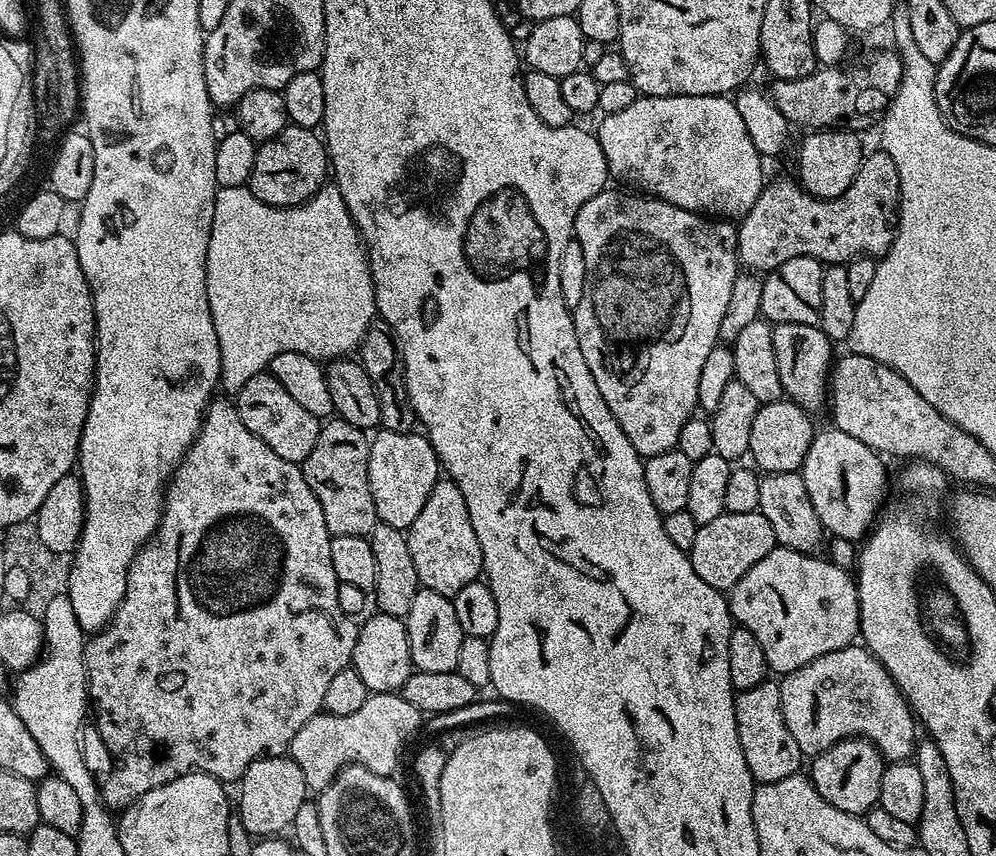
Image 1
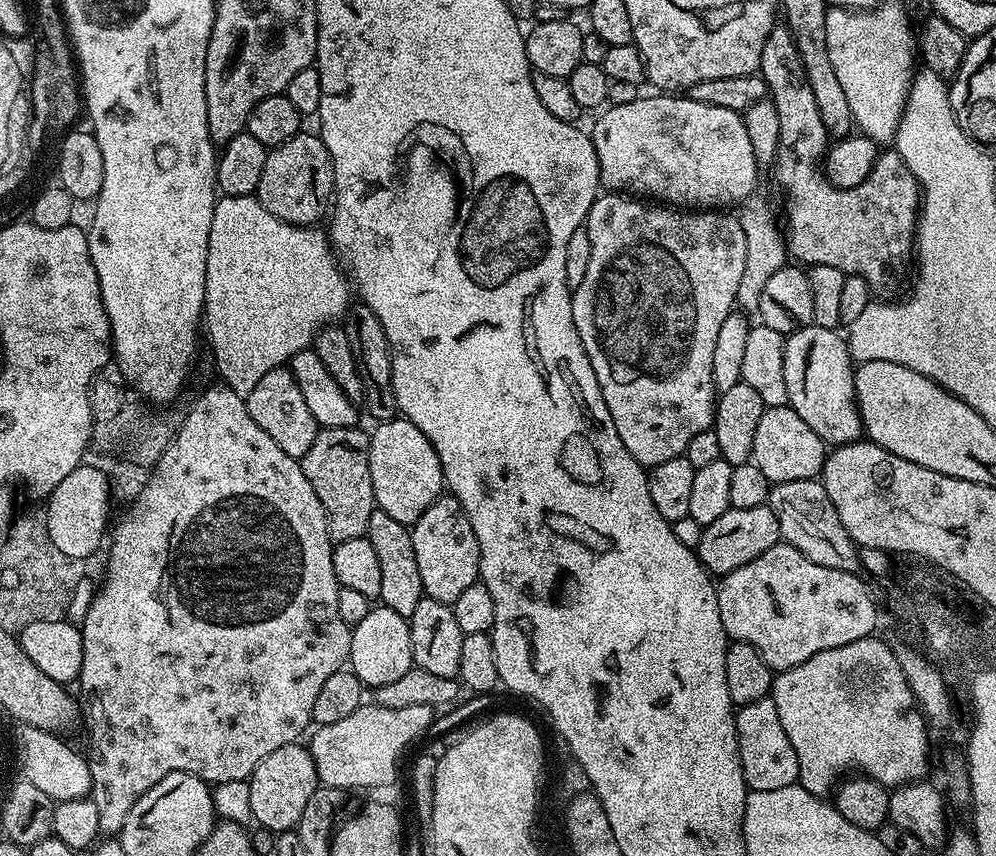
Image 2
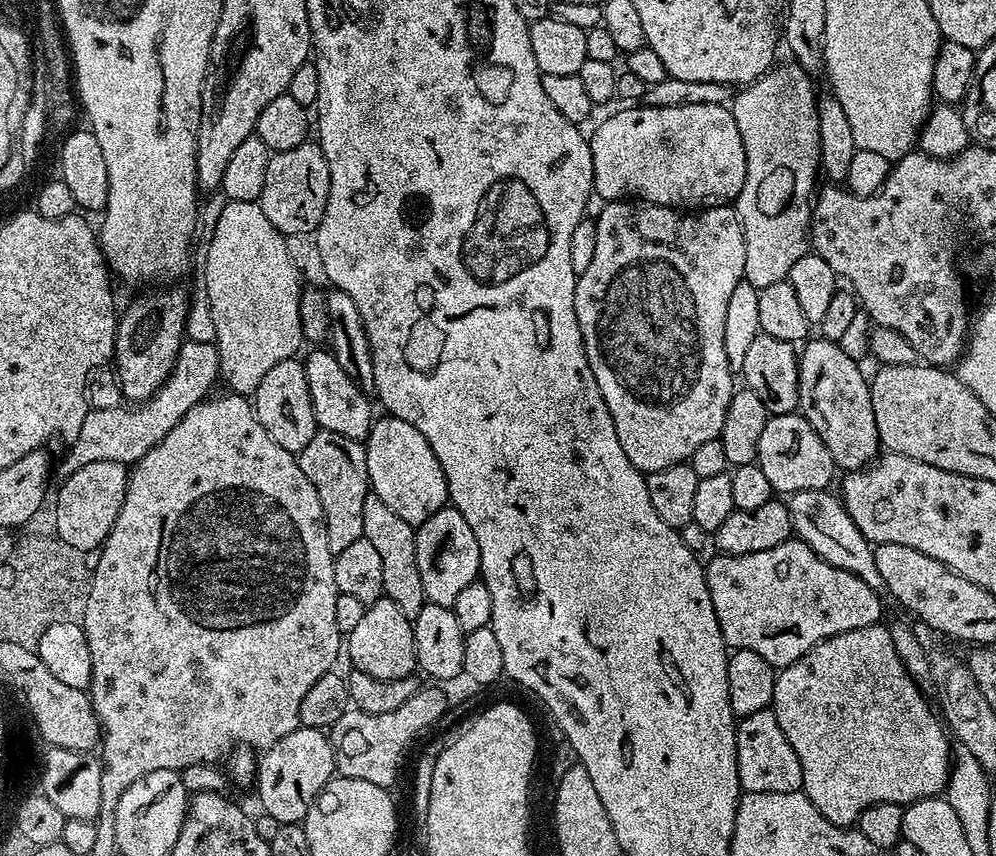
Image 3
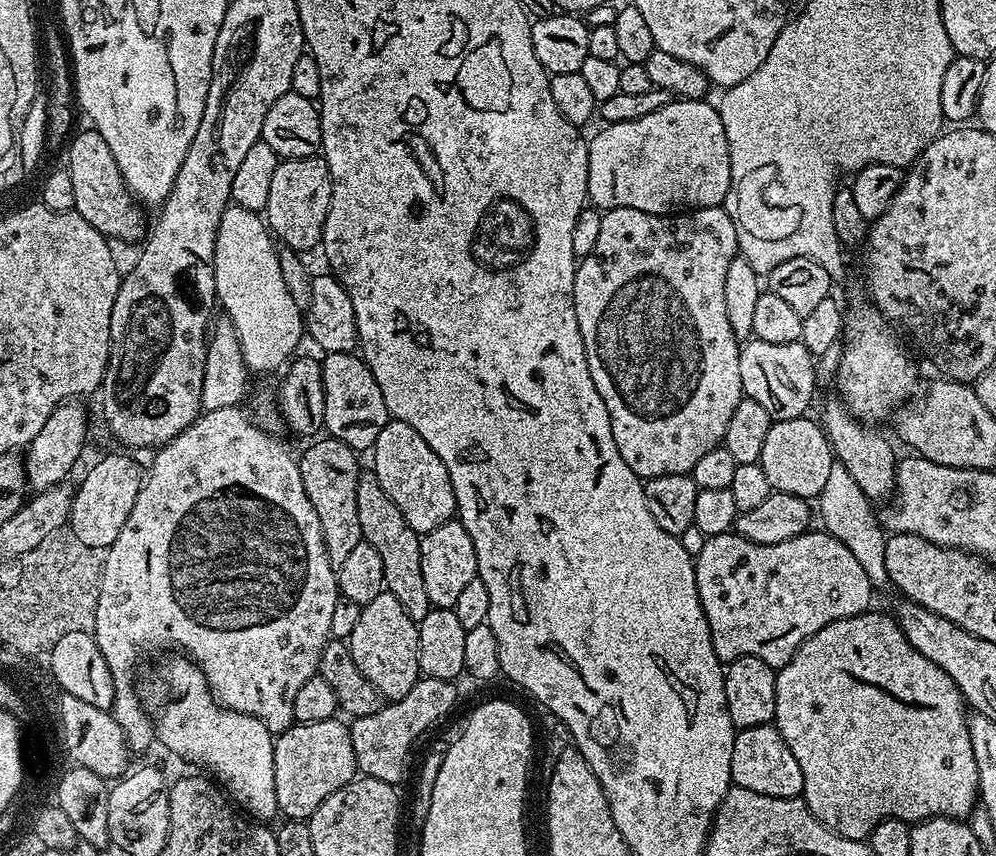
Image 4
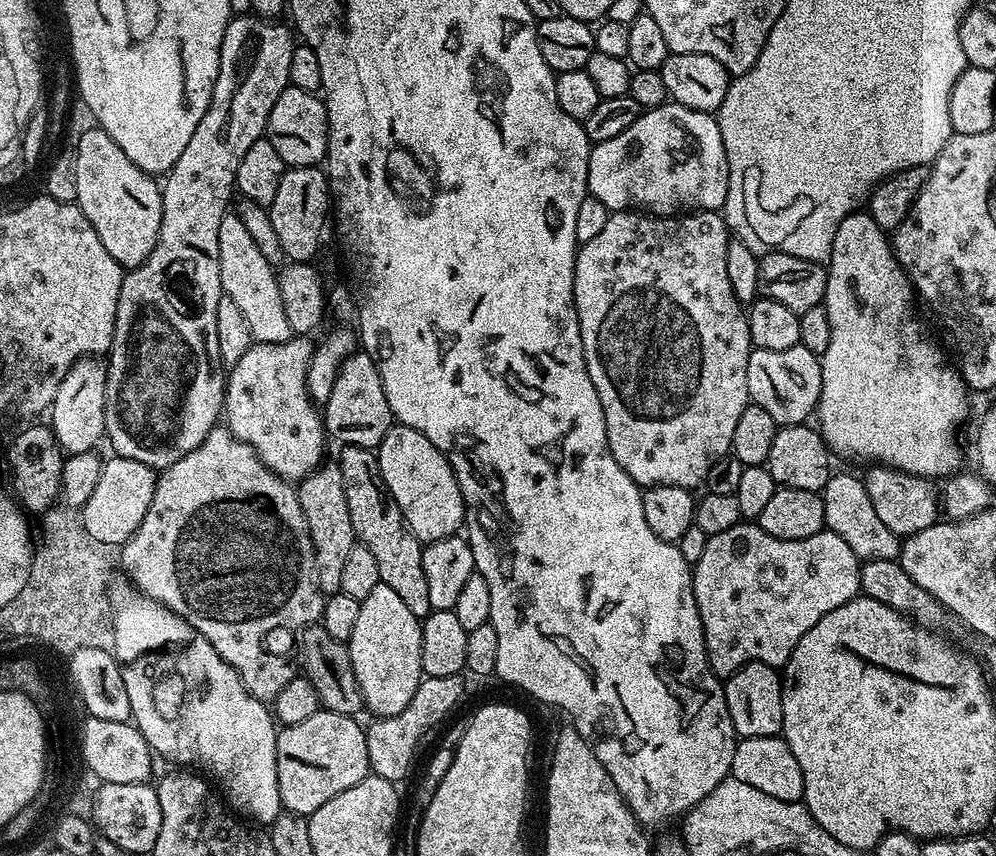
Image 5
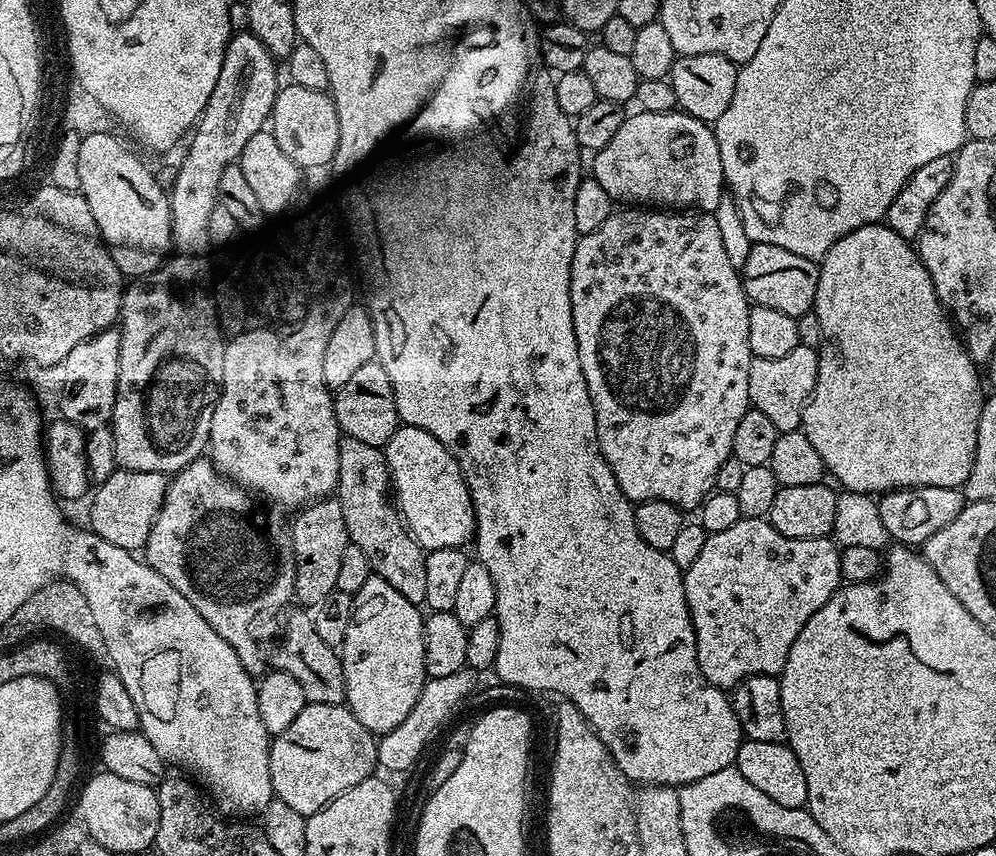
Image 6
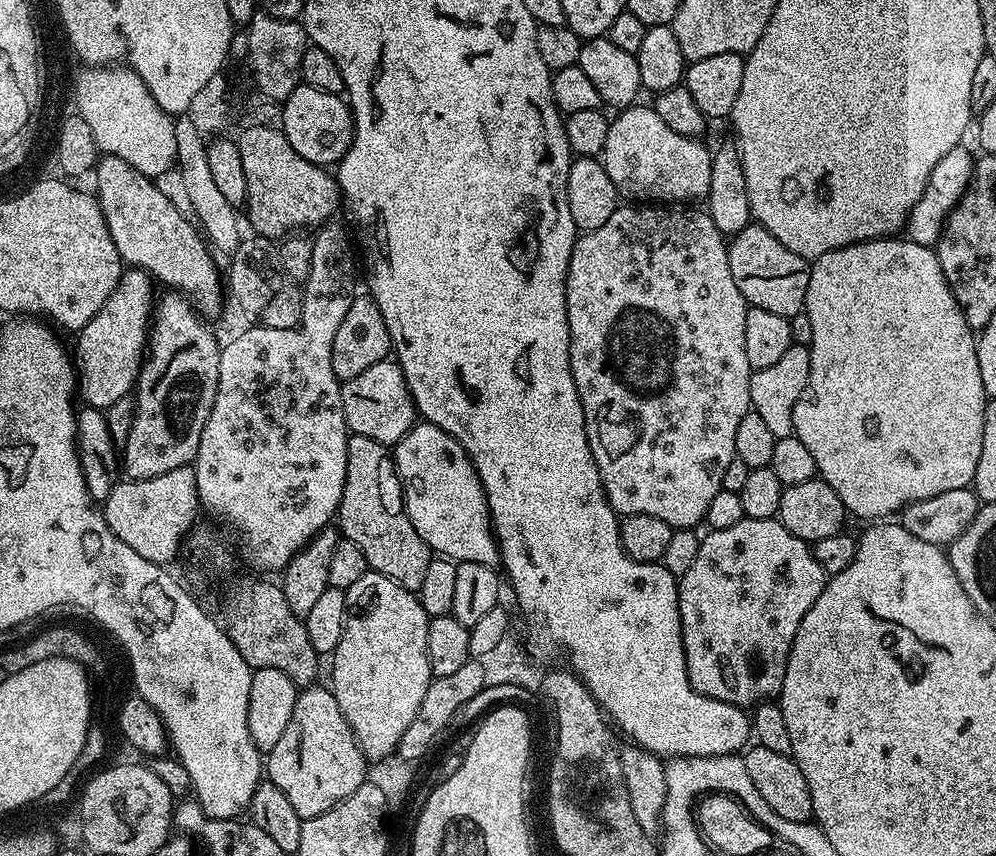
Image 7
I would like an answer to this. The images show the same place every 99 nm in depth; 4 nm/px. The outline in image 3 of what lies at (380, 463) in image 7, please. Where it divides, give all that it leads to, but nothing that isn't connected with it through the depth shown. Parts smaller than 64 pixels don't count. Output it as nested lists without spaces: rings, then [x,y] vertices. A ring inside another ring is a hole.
[[[369,494],[362,502],[362,530],[363,539],[369,540],[378,550],[382,562],[382,586],[384,596],[410,621],[416,619],[416,615],[422,610],[426,602],[422,590],[422,574],[418,574],[418,554],[416,553],[416,528],[407,524],[382,498],[375,494]]]

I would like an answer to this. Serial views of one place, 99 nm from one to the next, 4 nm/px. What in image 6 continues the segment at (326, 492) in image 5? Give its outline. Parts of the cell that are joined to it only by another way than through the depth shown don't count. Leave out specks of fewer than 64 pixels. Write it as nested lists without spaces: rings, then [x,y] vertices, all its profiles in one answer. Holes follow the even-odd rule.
[[[335,498],[315,500],[306,504],[295,513],[296,521],[290,524],[292,549],[296,559],[296,577],[294,578],[295,603],[300,606],[315,606],[331,592],[336,591],[338,569],[342,563],[342,550],[348,545],[346,518],[342,518],[342,506]]]

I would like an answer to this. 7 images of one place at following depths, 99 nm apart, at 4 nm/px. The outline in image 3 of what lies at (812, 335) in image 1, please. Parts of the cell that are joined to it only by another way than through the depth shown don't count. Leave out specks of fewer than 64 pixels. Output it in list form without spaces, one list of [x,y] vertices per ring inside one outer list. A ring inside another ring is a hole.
[[[812,338],[799,349],[798,412],[806,418],[806,422],[810,422],[810,426],[814,426],[814,434],[818,434],[818,438],[822,438],[822,446],[830,450],[830,458],[836,463],[837,469],[849,473],[868,467],[881,455],[882,449],[878,422],[874,422],[869,377],[864,377],[855,358],[840,347],[844,346],[834,340]]]

